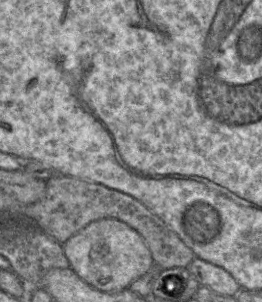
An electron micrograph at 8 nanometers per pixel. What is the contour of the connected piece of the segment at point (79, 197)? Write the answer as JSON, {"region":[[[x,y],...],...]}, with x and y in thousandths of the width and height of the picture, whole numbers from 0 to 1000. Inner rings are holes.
{"region":[[[233,576],[195,583],[176,596],[176,629],[164,649],[149,662],[92,682],[80,709],[122,728],[225,805],[252,801],[351,732],[389,722],[454,725],[538,778],[573,825],[588,877],[622,891],[714,884],[748,851],[687,785],[542,669],[492,642],[393,609],[290,586]]]}

